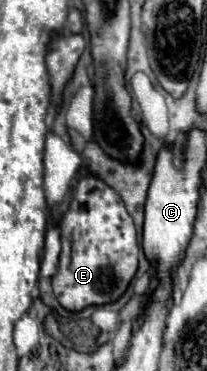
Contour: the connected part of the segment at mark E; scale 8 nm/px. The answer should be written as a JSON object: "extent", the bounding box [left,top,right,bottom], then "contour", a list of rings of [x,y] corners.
{"extent":[53,176,137,312],"contour":[[[83,176],[73,200],[59,224],[61,230],[61,266],[53,276],[53,292],[59,304],[71,312],[85,306],[115,302],[129,286],[137,272],[137,230],[133,218],[125,210],[121,196],[103,180]]]}

